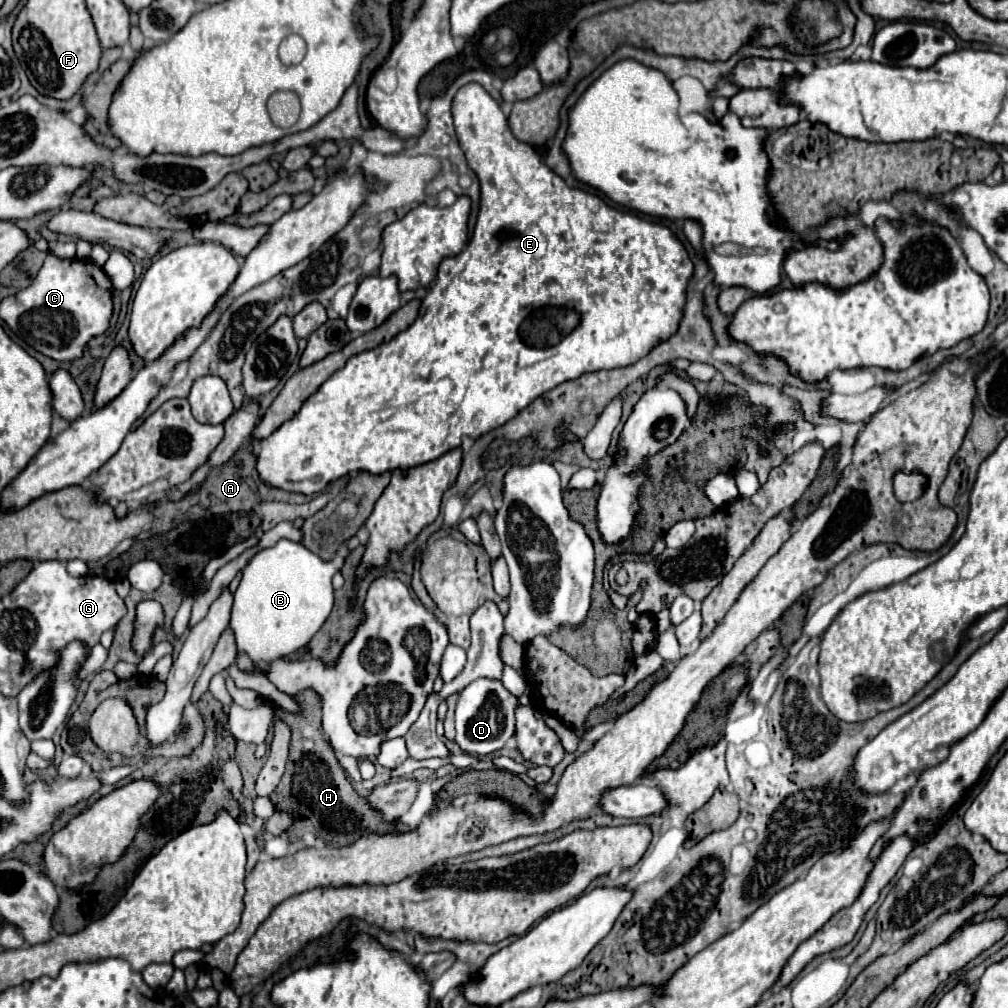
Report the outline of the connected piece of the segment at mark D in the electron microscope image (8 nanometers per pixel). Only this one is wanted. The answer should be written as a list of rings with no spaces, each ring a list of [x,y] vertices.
[[[477,678],[473,684],[465,686],[457,694],[457,708],[455,708],[455,744],[461,752],[471,756],[489,756],[501,750],[515,734],[515,708],[519,698],[513,696],[501,680]]]

